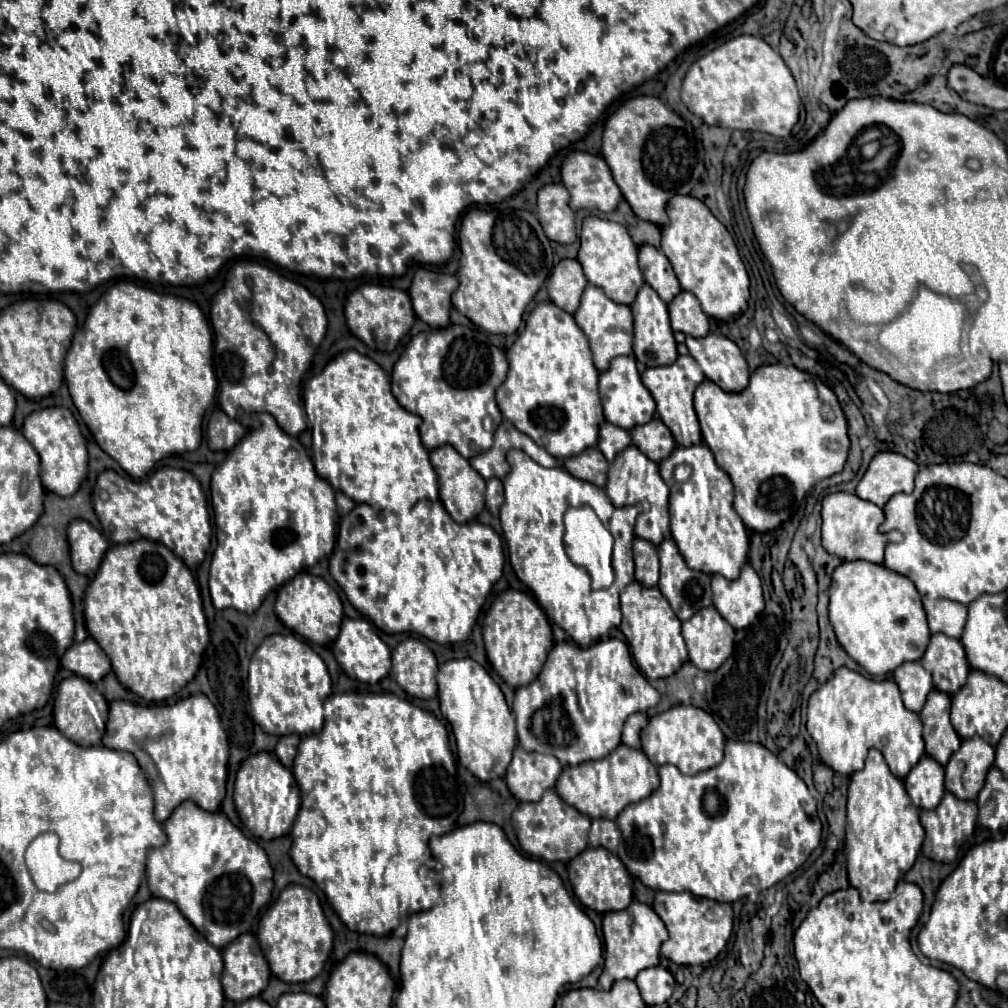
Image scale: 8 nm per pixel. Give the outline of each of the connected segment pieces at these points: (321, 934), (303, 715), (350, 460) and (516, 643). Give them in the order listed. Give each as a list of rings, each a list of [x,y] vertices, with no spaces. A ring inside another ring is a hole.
[[[287,885],[279,899],[267,909],[259,921],[257,939],[263,947],[263,955],[269,961],[271,973],[285,983],[301,983],[317,977],[333,949],[333,929],[323,915],[319,897],[303,885]],[[265,919],[265,933],[263,933]]]
[[[269,635],[249,665],[251,715],[265,733],[309,735],[323,727],[323,701],[331,695],[331,677],[323,659],[295,635]]]
[[[343,351],[325,369],[309,379],[303,389],[305,413],[312,425],[312,461],[317,475],[327,479],[335,489],[343,491],[355,503],[369,503],[375,509],[403,511],[411,509],[419,499],[437,501],[437,475],[429,463],[429,451],[421,443],[421,419],[405,411],[391,393],[387,373],[367,355]]]
[[[515,589],[503,591],[489,607],[483,621],[483,641],[491,667],[503,677],[503,681],[513,687],[531,683],[535,675],[539,675],[539,671],[543,669],[547,653],[553,647],[551,625],[545,611],[539,607],[539,603],[535,603],[529,593]]]

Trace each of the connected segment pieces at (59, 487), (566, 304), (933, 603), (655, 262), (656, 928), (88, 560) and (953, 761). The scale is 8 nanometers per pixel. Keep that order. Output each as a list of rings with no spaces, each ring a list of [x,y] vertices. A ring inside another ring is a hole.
[[[57,405],[33,411],[25,417],[21,431],[23,431],[25,439],[35,447],[35,451],[41,457],[43,487],[47,491],[53,491],[53,493],[61,495],[61,497],[73,495],[79,489],[85,475],[87,475],[89,459],[87,442],[81,435],[79,423],[75,421],[73,413],[67,407],[57,407]]]
[[[563,259],[557,263],[553,269],[549,281],[547,281],[547,291],[549,299],[561,307],[567,313],[575,313],[581,301],[581,293],[587,285],[587,279],[583,275],[583,269],[577,259]]]
[[[923,597],[923,605],[929,619],[931,633],[945,633],[947,637],[959,639],[967,621],[967,605],[949,599]]]
[[[639,247],[639,267],[645,283],[649,283],[665,303],[671,303],[671,299],[681,291],[669,259],[657,247]]]
[[[633,901],[631,907],[623,911],[609,911],[603,915],[603,939],[605,939],[605,965],[599,975],[599,987],[609,991],[611,985],[619,979],[635,979],[641,969],[653,967],[659,963],[659,947],[667,939],[667,927],[655,915],[655,911],[639,901]]]
[[[85,519],[71,521],[67,527],[67,537],[69,537],[69,547],[71,547],[73,569],[93,579],[109,547],[107,539]]]
[[[981,737],[961,741],[961,749],[945,765],[945,787],[957,799],[975,799],[983,789],[987,769],[995,761],[995,749]]]

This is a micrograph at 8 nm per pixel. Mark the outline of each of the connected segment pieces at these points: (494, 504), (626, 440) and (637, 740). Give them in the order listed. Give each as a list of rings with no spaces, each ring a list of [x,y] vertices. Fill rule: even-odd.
[[[489,479],[487,481],[487,491],[485,491],[485,503],[491,515],[499,515],[499,507],[503,505],[503,483],[501,479]]]
[[[603,423],[599,429],[599,443],[597,447],[603,451],[607,461],[611,461],[619,451],[631,445],[631,435],[629,431],[615,427],[613,423]]]
[[[645,713],[629,715],[625,729],[623,729],[623,743],[633,749],[639,749],[641,747],[641,733],[643,733],[647,721],[649,721],[649,717]]]

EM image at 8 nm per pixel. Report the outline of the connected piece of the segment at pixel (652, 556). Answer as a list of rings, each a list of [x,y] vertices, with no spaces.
[[[637,537],[633,543],[633,555],[635,555],[635,579],[645,587],[657,587],[659,581],[657,547],[651,541]]]

